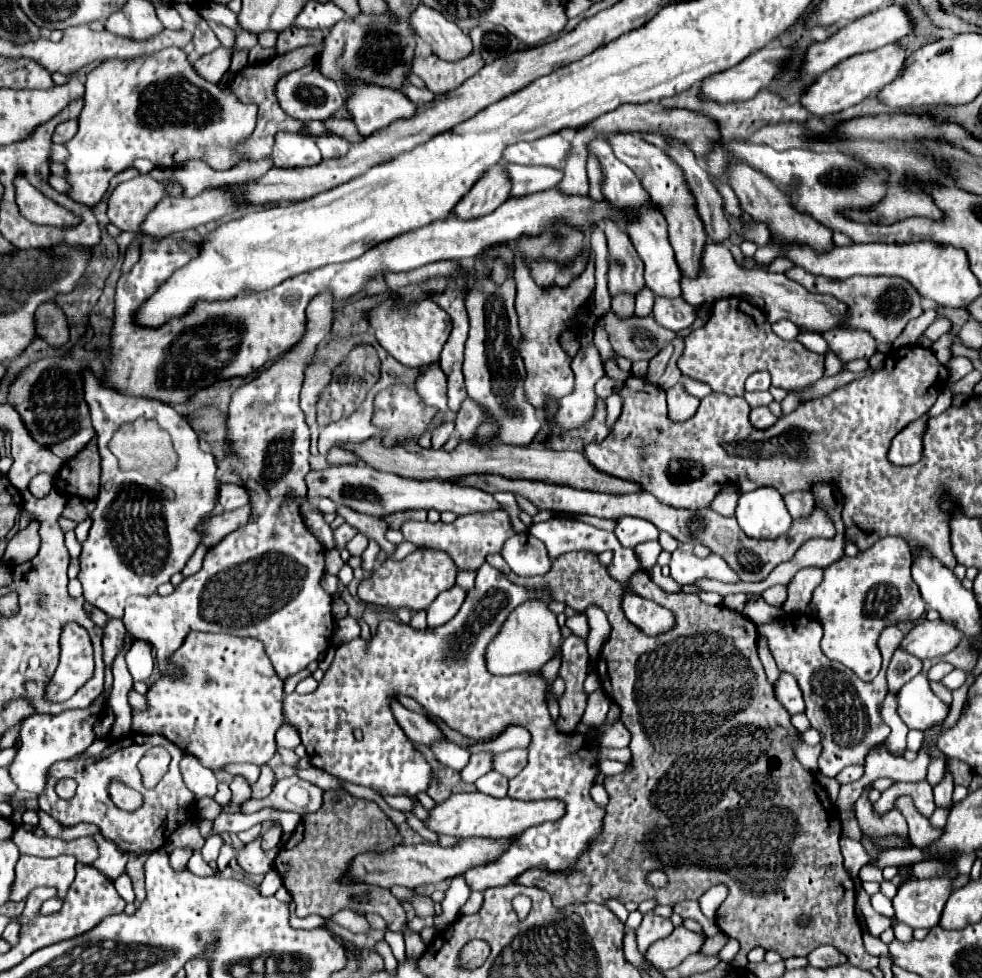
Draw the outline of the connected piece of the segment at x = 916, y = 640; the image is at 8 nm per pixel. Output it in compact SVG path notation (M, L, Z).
M935 619L923 621L911 633L907 633L901 647L919 659L935 659L953 651L965 633L955 627L955 623Z

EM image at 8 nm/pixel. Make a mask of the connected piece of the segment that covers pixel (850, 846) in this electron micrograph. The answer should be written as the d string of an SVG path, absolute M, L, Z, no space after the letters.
M841 837L841 853L843 853L843 857L845 857L845 867L851 871L849 875L851 877L857 877L857 869L861 869L867 861L869 861L869 855L867 855L867 851L863 849L863 845L861 843L857 843L857 841L849 841L849 839L845 839L845 837Z

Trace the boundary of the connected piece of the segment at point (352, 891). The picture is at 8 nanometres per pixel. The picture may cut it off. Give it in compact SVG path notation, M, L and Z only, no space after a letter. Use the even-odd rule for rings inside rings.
M329 789L323 793L323 805L311 815L303 815L297 829L291 833L281 853L275 859L275 869L283 877L283 885L297 903L297 917L307 917L311 913L329 919L337 911L349 909L355 913L377 913L381 915L391 931L401 931L407 945L407 957L421 957L427 949L421 935L407 927L405 911L401 903L391 895L389 889L375 885L343 885L341 877L347 873L351 861L365 851L383 853L401 845L395 823L383 813L383 809L369 799L357 799L343 789ZM359 841L371 841L361 843Z

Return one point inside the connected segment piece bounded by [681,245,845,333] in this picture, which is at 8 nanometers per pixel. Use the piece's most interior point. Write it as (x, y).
(721, 277)

